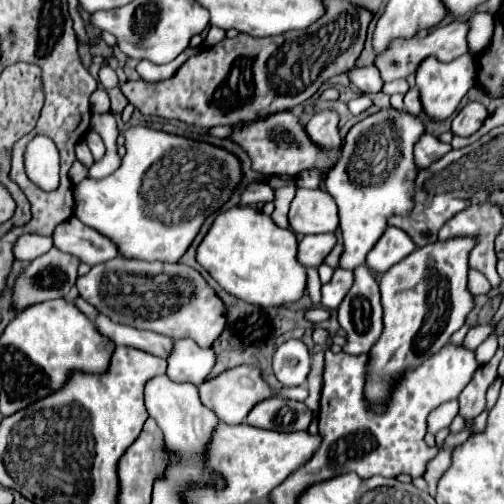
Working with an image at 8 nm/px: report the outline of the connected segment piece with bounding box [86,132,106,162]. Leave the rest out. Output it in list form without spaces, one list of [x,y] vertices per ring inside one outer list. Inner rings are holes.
[[[90,132],[88,134],[88,148],[90,148],[90,152],[92,152],[92,156],[94,156],[94,160],[98,162],[100,160],[100,156],[104,156],[106,154],[106,148],[104,148],[104,142],[102,142],[102,138],[96,134],[96,132]]]

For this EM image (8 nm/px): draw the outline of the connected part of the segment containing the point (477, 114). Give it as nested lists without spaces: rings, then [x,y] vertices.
[[[468,102],[452,120],[452,134],[470,136],[480,130],[484,120],[488,118],[488,110],[480,102]]]

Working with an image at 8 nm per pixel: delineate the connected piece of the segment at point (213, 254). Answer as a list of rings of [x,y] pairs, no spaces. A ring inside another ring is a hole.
[[[236,206],[218,214],[198,246],[196,260],[228,294],[260,308],[298,302],[308,286],[308,268],[298,260],[296,234],[276,226],[270,216],[254,206]]]

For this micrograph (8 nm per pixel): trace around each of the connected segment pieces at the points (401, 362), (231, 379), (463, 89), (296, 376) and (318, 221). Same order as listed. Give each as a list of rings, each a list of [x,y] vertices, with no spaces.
[[[476,236],[436,240],[416,248],[390,272],[380,276],[384,332],[370,350],[366,392],[372,402],[380,404],[402,372],[436,354],[474,310],[474,298],[466,284],[470,270],[468,258],[476,244]]]
[[[244,366],[244,368],[232,368],[228,372],[222,372],[214,380],[206,380],[200,386],[200,394],[202,394],[202,402],[206,406],[212,406],[212,410],[226,424],[240,424],[240,422],[244,422],[244,418],[254,408],[254,404],[258,404],[260,400],[264,400],[268,396],[276,396],[268,388],[268,384],[264,384],[260,372],[256,372],[256,368],[248,368],[248,366]]]
[[[430,56],[416,70],[416,86],[420,90],[422,106],[424,106],[426,114],[432,116],[434,120],[444,120],[444,118],[452,116],[456,112],[460,100],[464,98],[464,94],[474,86],[474,82],[476,82],[476,64],[470,56],[460,56],[448,64]]]
[[[302,340],[284,342],[274,354],[274,374],[282,386],[300,386],[306,382],[312,360]]]
[[[296,188],[296,196],[290,202],[288,212],[290,228],[298,234],[326,234],[336,232],[338,222],[338,206],[328,196],[328,192],[316,188]]]

